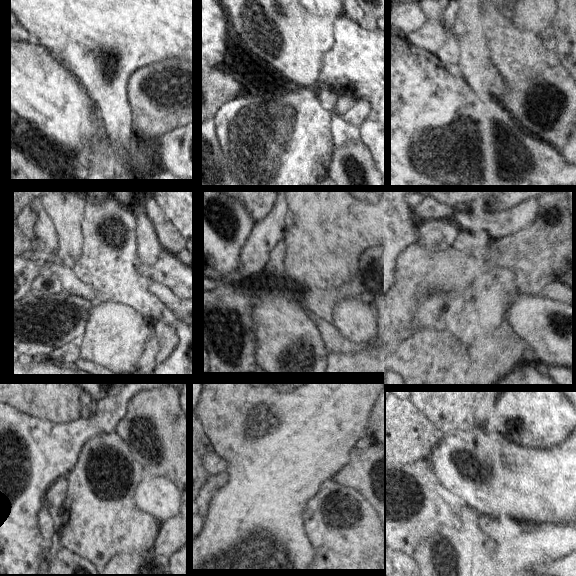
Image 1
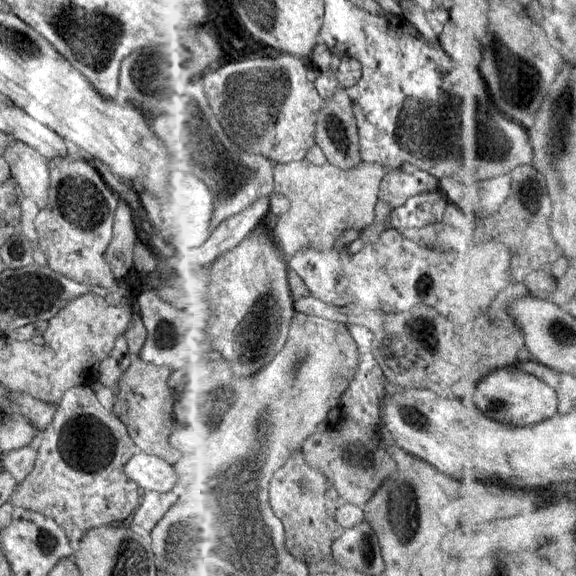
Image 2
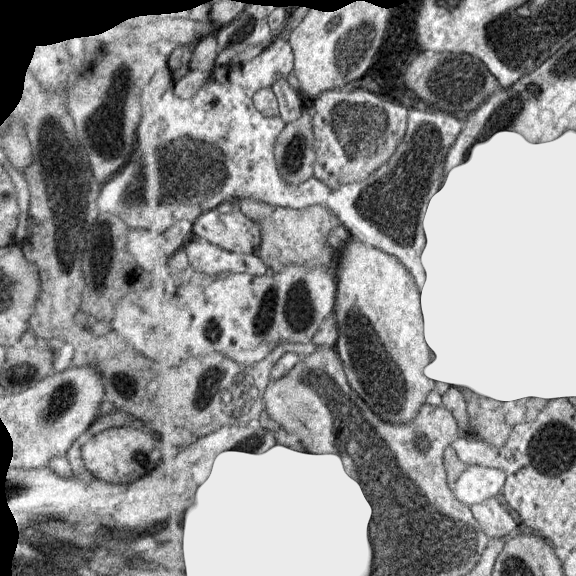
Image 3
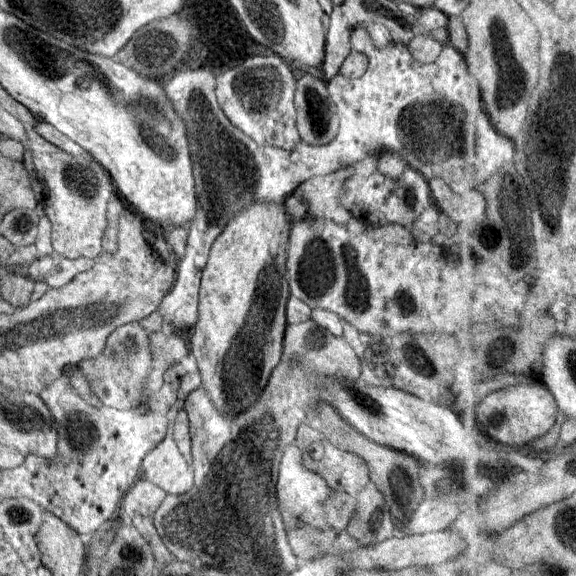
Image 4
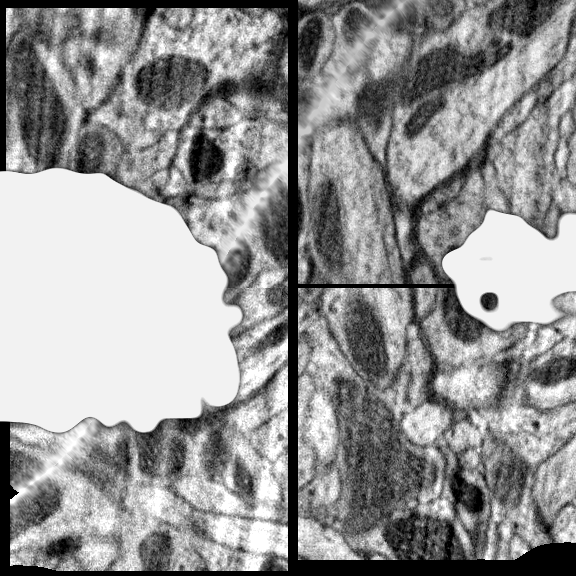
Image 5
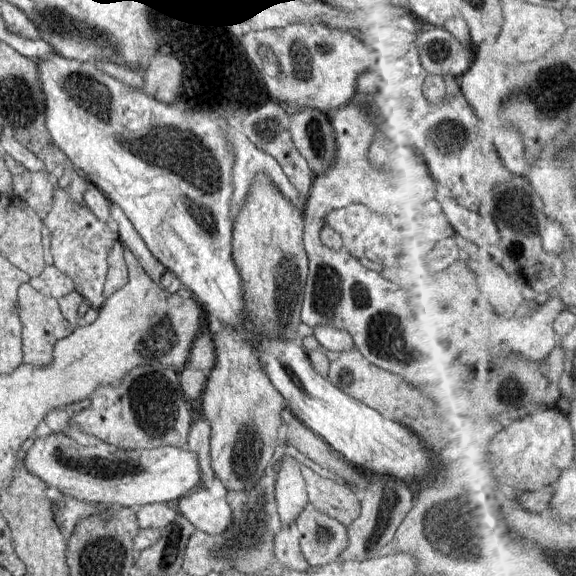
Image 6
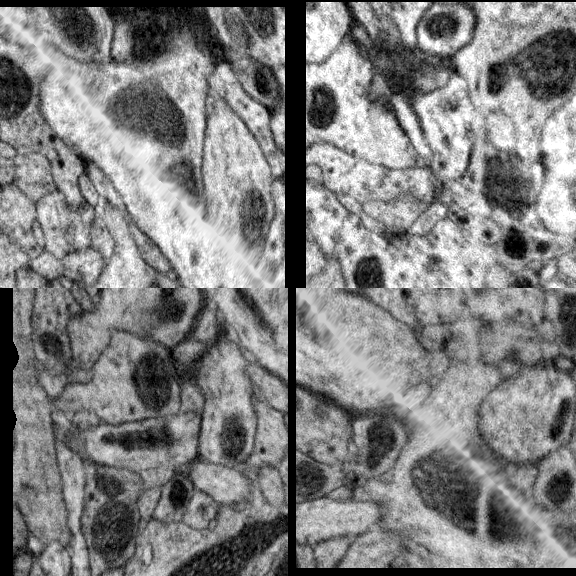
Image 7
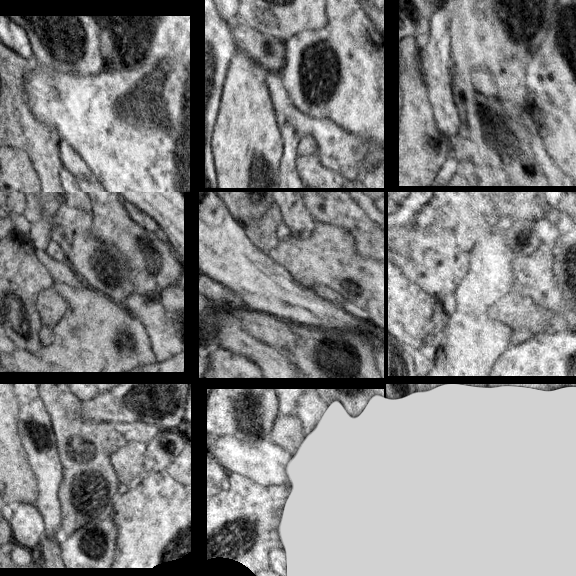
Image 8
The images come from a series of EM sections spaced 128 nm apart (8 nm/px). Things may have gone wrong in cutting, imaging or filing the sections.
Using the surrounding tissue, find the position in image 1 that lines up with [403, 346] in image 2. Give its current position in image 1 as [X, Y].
[422, 376]

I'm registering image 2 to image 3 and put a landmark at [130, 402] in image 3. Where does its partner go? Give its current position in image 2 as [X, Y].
[503, 351]

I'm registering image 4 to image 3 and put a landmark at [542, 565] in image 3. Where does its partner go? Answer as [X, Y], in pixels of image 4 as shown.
[107, 557]

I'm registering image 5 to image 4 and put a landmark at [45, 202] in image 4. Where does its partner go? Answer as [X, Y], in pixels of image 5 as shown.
[553, 172]

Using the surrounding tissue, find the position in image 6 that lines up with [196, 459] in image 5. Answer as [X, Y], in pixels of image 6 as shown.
[419, 535]

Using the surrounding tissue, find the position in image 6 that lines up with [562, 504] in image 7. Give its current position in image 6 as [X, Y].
[572, 533]

